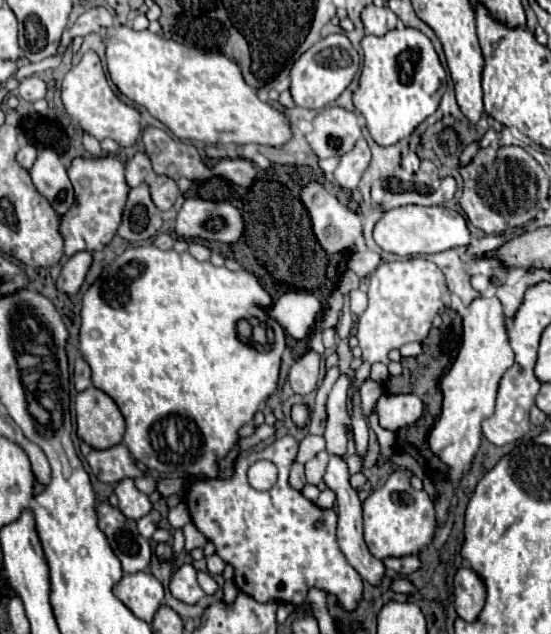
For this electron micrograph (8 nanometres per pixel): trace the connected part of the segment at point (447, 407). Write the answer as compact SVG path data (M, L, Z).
M477 297L475 301L471 301L467 315L463 317L462 336L459 355L447 375L441 379L443 411L429 435L431 451L449 465L451 481L457 481L469 469L479 449L481 421L493 415L499 379L513 365L513 351L505 329L505 315L497 297Z

